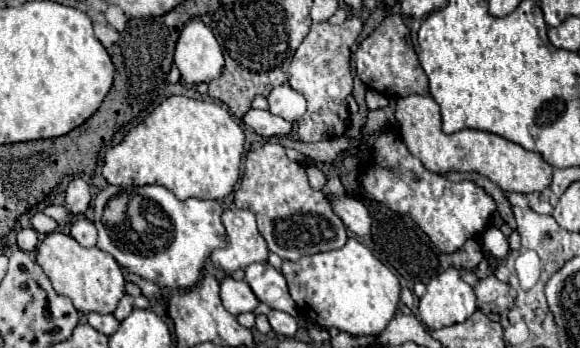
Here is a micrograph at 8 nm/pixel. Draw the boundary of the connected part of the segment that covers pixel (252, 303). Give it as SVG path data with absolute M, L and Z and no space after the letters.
M230 275L220 281L220 299L222 305L236 317L244 311L254 311L254 307L258 305L258 299L250 291L250 285L246 281L236 281Z

